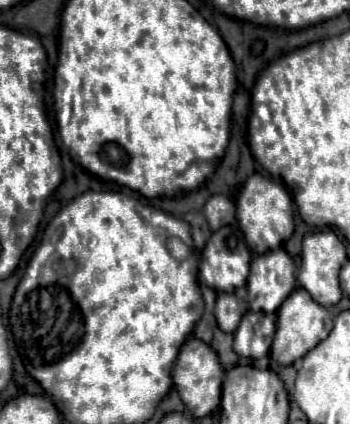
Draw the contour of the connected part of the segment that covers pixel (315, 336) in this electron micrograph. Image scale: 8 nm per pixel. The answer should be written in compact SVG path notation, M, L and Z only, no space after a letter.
M302 288L294 290L290 294L290 298L286 298L286 302L282 302L282 306L278 310L276 336L274 336L270 356L278 364L284 364L284 366L294 364L306 352L310 352L318 342L322 342L326 338L326 334L330 334L332 326L334 326L332 316L324 306L318 306L318 302L314 302L314 298L310 298L310 294L306 294L306 290L302 290Z

